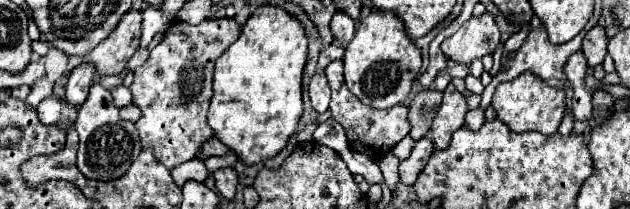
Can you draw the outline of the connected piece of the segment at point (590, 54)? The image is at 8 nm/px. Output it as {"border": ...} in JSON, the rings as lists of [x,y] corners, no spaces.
{"border":[[[598,24],[594,26],[586,36],[584,36],[584,42],[582,42],[582,52],[586,56],[586,62],[590,68],[602,64],[604,56],[606,56],[606,34],[604,34],[604,28]]]}

